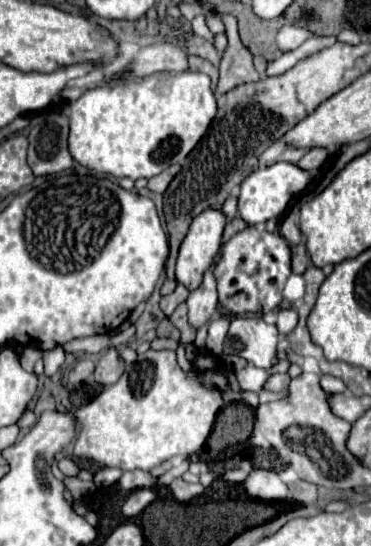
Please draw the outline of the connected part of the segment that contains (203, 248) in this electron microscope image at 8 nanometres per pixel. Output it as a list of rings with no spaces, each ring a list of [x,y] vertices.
[[[207,209],[193,221],[185,241],[181,243],[175,279],[189,291],[197,289],[203,281],[203,273],[211,267],[213,257],[221,249],[221,237],[225,229],[225,217],[221,211]]]

